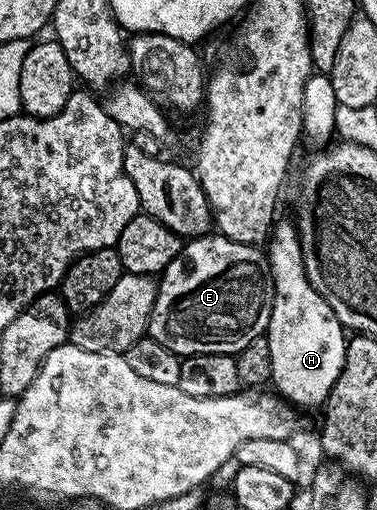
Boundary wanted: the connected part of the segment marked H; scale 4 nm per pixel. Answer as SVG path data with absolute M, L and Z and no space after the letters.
M291 221L282 222L273 229L266 250L275 282L272 315L266 331L272 369L270 382L276 385L275 393L293 407L319 407L327 403L328 393L342 372L346 330L324 297L308 283L295 225Z

